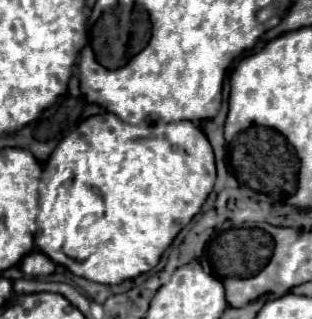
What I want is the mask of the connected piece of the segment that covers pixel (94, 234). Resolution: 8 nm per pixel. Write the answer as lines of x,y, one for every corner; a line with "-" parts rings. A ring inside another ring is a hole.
104,112
104,114
96,114
96,116
86,118
74,132
70,132
56,146
56,162
54,162
54,152
52,152
52,156
48,158
47,162
38,162
38,164
42,168
42,174
40,174
40,182
38,182
38,214
36,214
38,230
34,232
34,248
32,248
32,251
38,249
42,254
46,254
50,260
54,260
56,264
62,264
62,266
70,268
76,276
82,276
82,278
88,278
88,280
94,280
94,282
102,282
102,284
118,284
122,280
130,280
130,278
136,278
136,276
152,270
158,264
164,250
174,240
174,236
200,210
200,206
208,198
208,194
214,186
214,180
216,180
212,146
210,146
208,138
204,136
204,132
200,128
196,128
192,122
182,120
182,122
168,122
168,124
166,122
156,122
156,124
148,124
148,126
132,126
132,124
122,122
112,112

